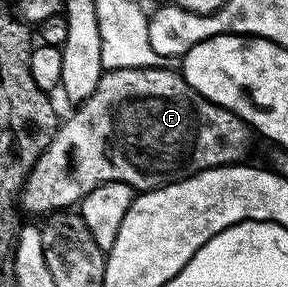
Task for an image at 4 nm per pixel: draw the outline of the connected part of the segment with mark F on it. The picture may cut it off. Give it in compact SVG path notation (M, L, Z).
M139 67L104 71L93 92L75 108L76 112L64 124L62 121L56 127L23 181L21 208L24 213L51 214L56 210L70 209L78 205L83 194L97 184L121 182L132 186L147 186L188 170L214 168L238 161L242 157L239 155L246 150L253 132L240 116L235 116L197 94L183 81L176 69L174 72L171 68Z

